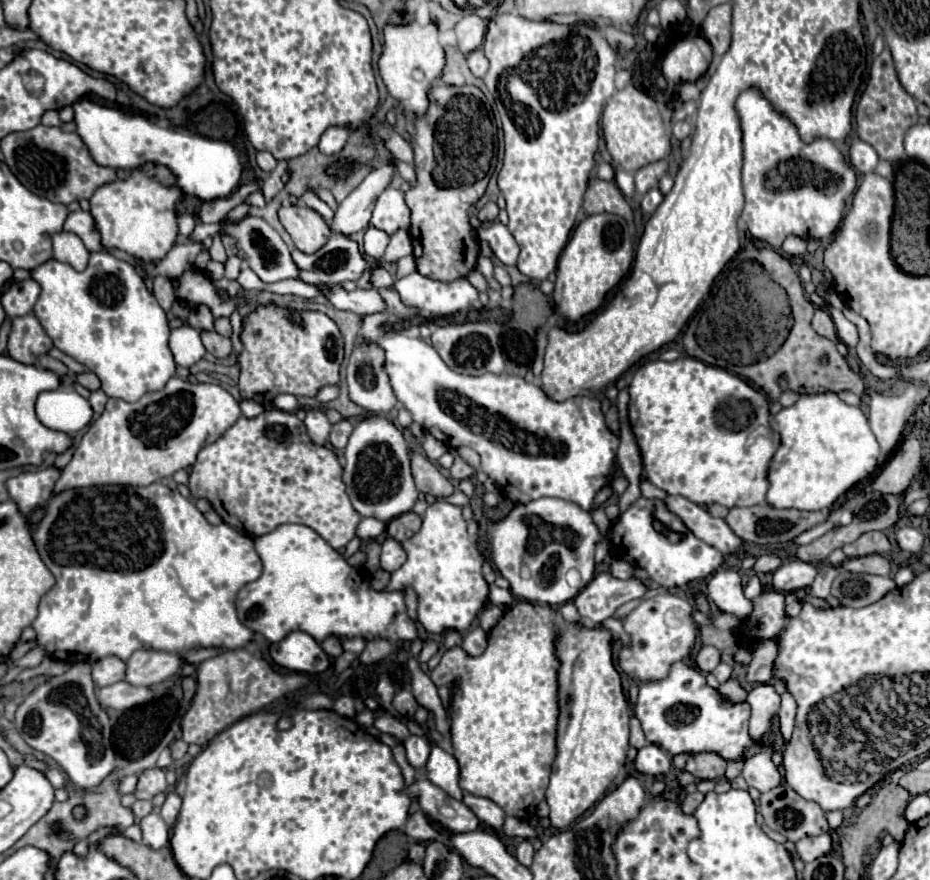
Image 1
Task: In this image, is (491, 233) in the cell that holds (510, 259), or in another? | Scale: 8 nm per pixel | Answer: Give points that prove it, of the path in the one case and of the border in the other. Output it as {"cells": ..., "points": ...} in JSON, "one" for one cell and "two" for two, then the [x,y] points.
{"cells":"one","points":[[495,247]]}

